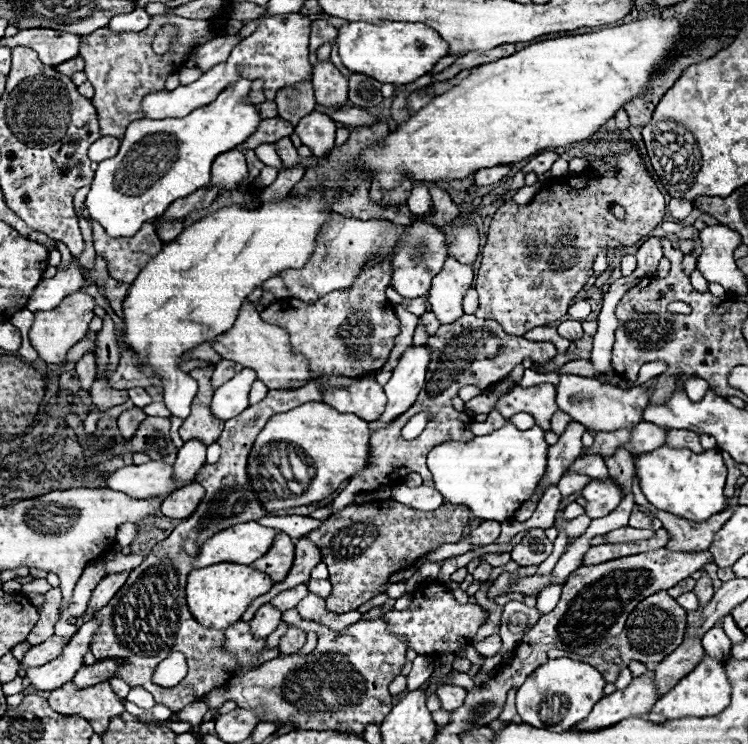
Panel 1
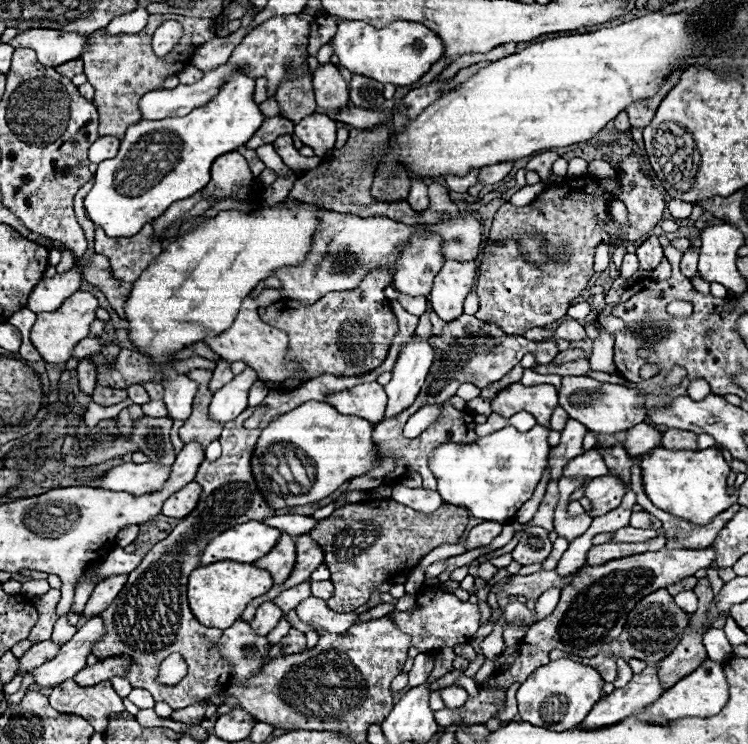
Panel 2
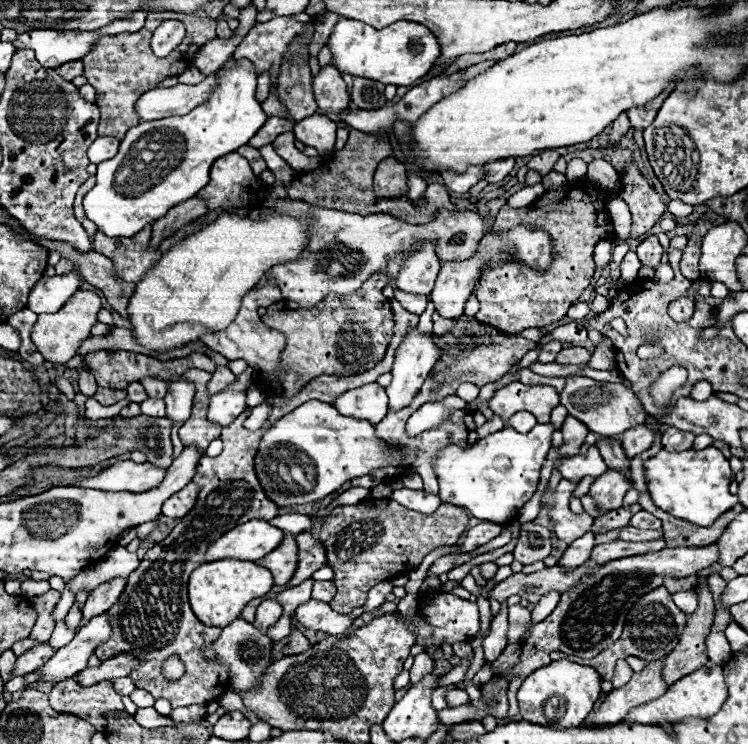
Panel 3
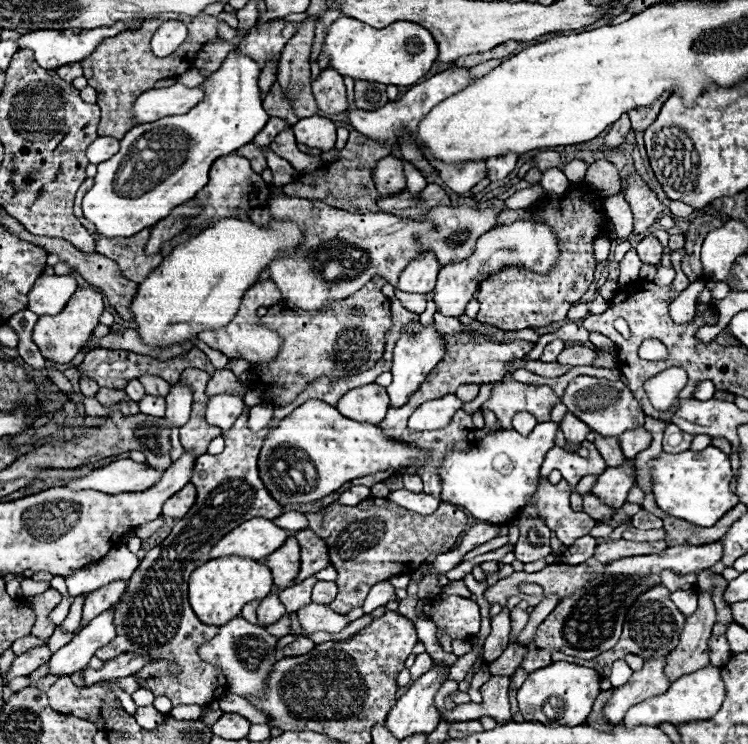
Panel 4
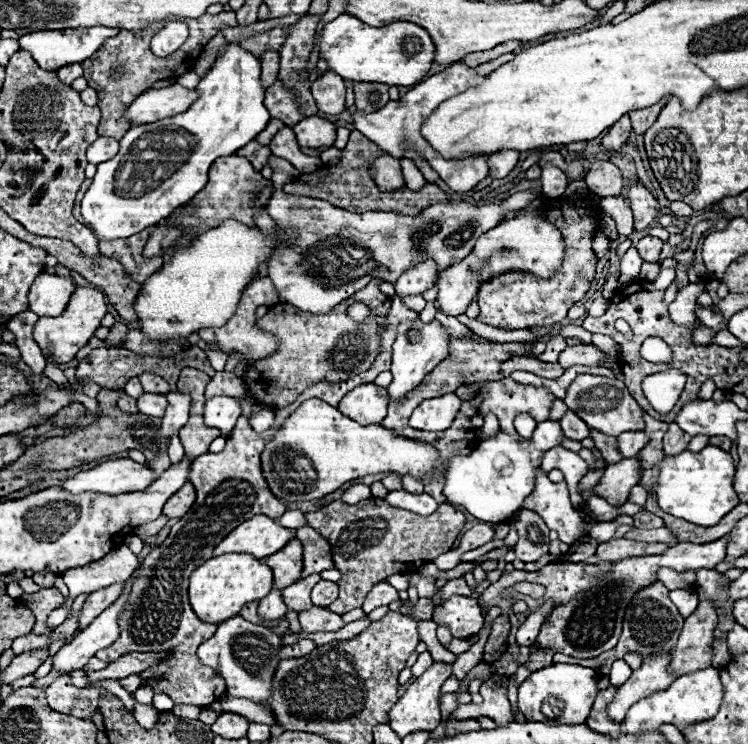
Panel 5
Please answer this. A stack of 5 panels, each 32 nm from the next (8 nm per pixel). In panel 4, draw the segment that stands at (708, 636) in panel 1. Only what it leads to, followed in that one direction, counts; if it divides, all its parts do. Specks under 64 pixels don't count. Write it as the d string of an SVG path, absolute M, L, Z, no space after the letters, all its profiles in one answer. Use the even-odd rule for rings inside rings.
M712 636L710 638L710 664L712 666L724 666L732 658L728 642L724 636Z

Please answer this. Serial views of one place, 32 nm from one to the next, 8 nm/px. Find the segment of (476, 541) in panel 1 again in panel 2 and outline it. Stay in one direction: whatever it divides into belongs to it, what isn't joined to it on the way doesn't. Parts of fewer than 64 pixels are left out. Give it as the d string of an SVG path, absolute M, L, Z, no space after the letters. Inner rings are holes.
M482 522L474 526L466 538L466 550L474 550L474 548L490 544L500 532L502 532L502 524L498 522Z

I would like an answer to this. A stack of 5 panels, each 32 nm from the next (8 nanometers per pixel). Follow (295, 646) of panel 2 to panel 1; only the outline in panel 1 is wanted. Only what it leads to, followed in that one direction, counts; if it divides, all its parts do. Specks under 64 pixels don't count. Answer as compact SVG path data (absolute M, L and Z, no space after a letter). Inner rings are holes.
M290 626L288 632L280 638L280 654L296 654L306 644L306 632Z

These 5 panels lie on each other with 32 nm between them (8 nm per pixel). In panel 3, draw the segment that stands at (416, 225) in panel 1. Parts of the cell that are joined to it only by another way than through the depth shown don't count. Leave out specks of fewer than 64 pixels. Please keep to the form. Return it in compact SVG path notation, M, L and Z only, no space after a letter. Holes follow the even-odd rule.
M426 244L406 258L396 280L396 288L402 292L428 296L434 288L440 266L442 264L434 252L434 244Z

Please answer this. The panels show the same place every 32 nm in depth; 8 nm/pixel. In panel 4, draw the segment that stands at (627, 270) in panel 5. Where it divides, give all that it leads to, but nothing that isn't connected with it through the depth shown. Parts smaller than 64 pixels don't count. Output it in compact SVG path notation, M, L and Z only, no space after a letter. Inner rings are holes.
M630 248L626 252L626 256L622 258L622 262L620 262L620 278L618 278L618 284L628 284L628 282L638 280L640 266L642 266L642 260L638 258L636 250Z

